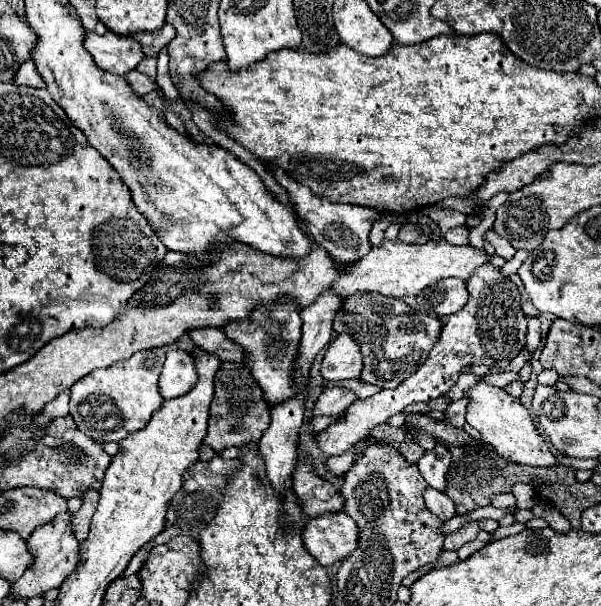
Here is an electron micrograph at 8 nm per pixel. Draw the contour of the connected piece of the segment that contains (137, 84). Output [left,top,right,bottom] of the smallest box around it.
[125,71,157,95]

